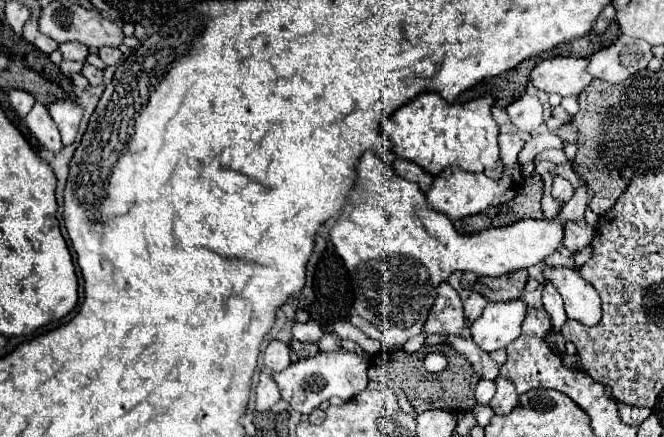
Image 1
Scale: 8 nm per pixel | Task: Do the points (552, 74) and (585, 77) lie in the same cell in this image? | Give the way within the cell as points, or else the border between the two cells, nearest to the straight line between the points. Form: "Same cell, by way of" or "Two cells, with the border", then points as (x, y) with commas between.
Same cell, by way of (569, 76)

